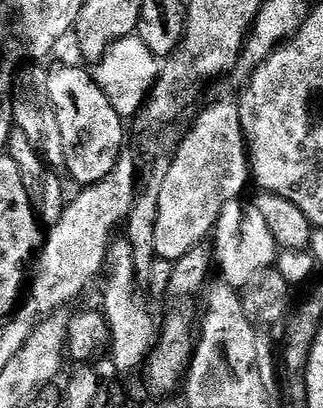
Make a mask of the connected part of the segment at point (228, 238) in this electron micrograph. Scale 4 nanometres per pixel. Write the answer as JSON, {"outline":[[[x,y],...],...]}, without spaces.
{"outline":[[[244,202],[226,204],[214,230],[214,259],[218,264],[218,271],[220,267],[224,274],[221,275],[223,282],[237,289],[243,289],[247,283],[255,284],[277,262],[278,256],[276,242],[270,229],[266,229],[262,213],[258,213],[255,202]]]}

